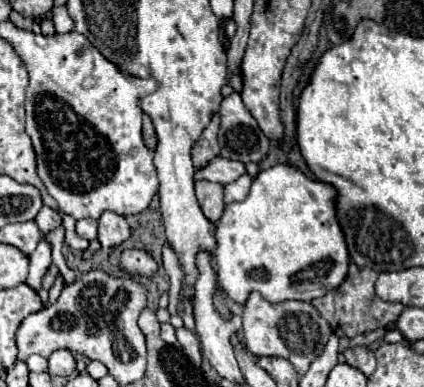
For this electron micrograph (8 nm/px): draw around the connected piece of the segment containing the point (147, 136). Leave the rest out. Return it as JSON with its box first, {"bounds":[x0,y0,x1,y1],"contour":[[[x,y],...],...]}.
{"bounds":[142,114,156,150],"contour":[[[144,114],[142,138],[144,138],[144,142],[146,142],[146,148],[148,148],[148,150],[154,150],[154,146],[156,146],[156,132],[154,132],[154,126],[152,126],[152,122],[150,122],[150,116],[148,116],[148,114]]]}

